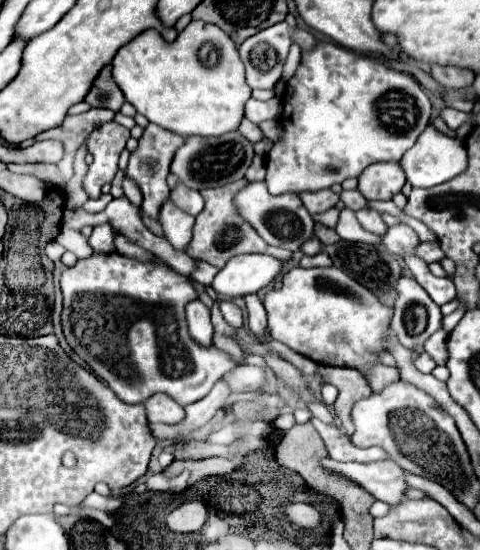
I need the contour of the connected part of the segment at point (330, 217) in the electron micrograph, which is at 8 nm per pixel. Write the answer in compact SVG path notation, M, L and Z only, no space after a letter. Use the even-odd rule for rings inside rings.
M333 207L333 209L329 209L329 211L321 213L321 215L313 215L313 219L323 223L323 225L327 225L327 227L335 227L337 221L339 221L339 209Z

